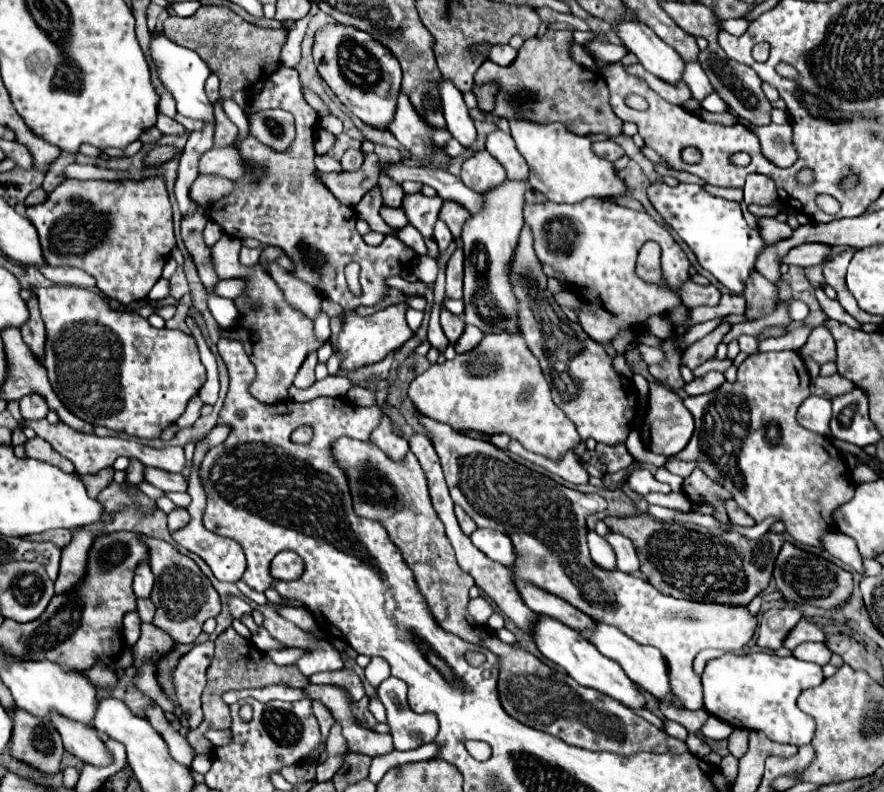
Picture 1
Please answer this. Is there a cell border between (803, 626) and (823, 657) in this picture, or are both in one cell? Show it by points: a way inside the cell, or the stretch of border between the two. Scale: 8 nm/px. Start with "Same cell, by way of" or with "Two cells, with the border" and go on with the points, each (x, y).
Two cells, with the border (792, 651), (796, 647), (799, 647), (802, 643), (825, 642)

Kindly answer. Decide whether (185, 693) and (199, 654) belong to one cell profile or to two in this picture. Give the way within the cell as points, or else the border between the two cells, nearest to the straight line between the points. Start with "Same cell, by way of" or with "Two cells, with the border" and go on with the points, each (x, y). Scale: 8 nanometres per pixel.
Same cell, by way of (179, 674)

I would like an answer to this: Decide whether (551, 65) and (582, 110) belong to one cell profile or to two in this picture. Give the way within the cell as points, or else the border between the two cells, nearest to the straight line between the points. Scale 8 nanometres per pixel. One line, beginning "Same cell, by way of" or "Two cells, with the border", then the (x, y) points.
Same cell, by way of (568, 87)

